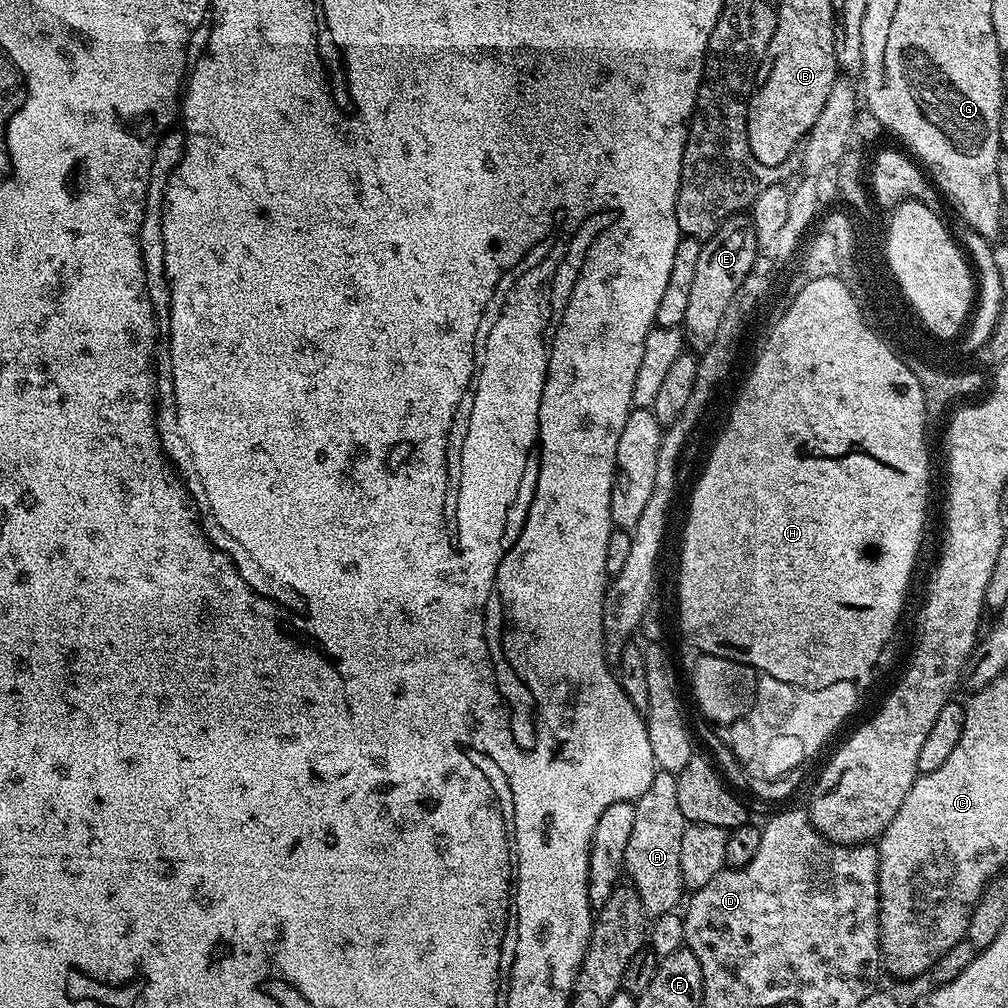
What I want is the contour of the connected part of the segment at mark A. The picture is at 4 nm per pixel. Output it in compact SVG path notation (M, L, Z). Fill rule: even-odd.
M657 771L646 794L634 802L634 827L630 830L630 843L626 845L624 871L632 889L638 894L645 913L655 918L673 911L685 895L682 882L682 834L686 821L678 807L678 782L671 772Z

